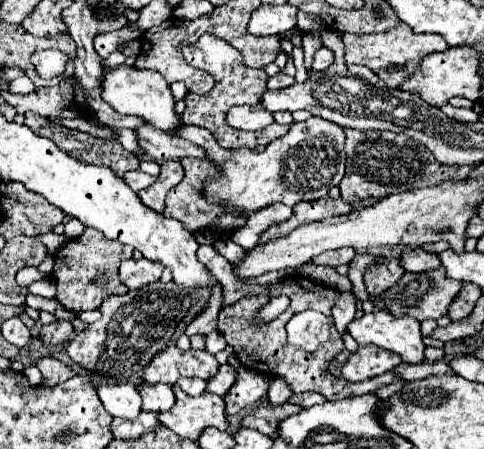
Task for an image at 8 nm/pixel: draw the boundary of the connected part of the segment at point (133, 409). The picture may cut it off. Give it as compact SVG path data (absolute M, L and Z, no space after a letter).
M114 383L98 387L100 401L112 417L136 419L142 413L142 403L136 387L132 383Z

